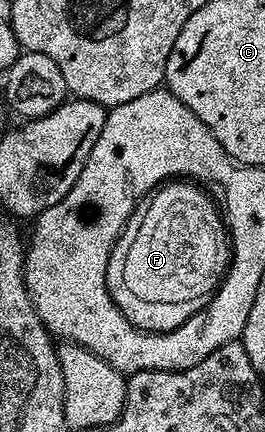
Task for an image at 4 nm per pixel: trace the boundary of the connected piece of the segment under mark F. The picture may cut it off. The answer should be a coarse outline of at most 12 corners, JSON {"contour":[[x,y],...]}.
{"contour":[[187,179],[158,186],[111,246],[107,289],[146,333],[208,305],[229,230]]}

